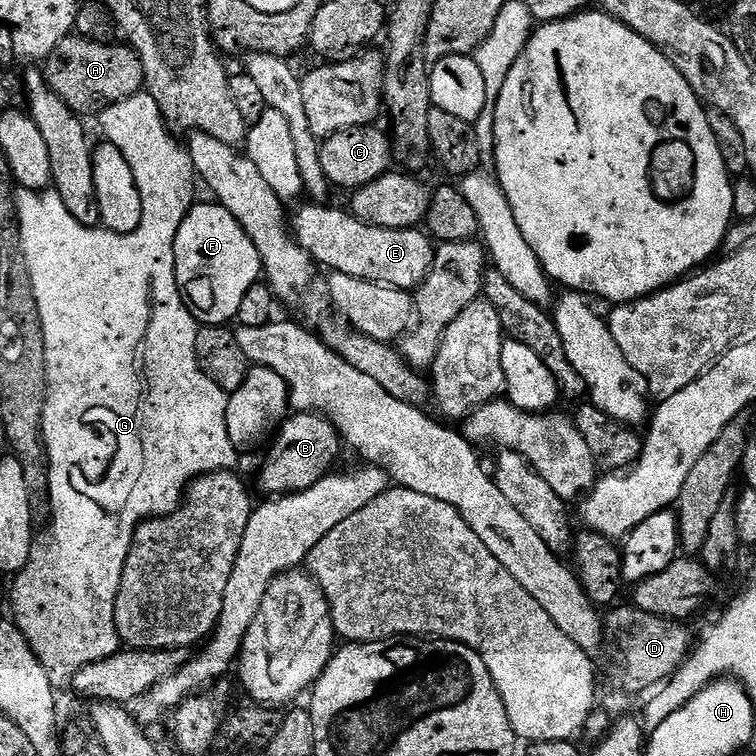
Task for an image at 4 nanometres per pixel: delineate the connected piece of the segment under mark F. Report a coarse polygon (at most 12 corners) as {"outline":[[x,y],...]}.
{"outline":[[193,203],[174,238],[197,325],[224,326],[262,269],[221,204]]}

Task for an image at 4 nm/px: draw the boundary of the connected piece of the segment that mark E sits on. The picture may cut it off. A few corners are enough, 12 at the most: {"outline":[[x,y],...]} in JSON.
{"outline":[[301,203],[290,220],[317,265],[415,290],[437,245]]}

